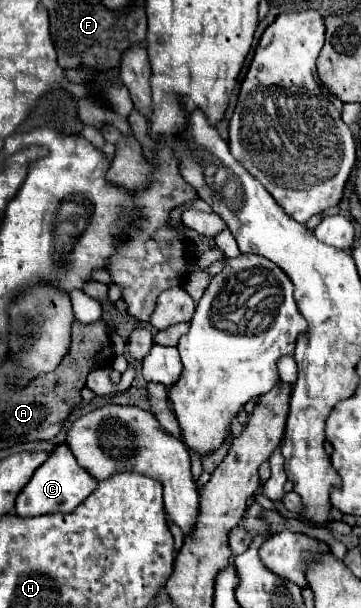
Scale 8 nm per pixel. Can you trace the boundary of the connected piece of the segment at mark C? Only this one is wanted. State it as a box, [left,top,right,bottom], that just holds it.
[16,444,98,518]

